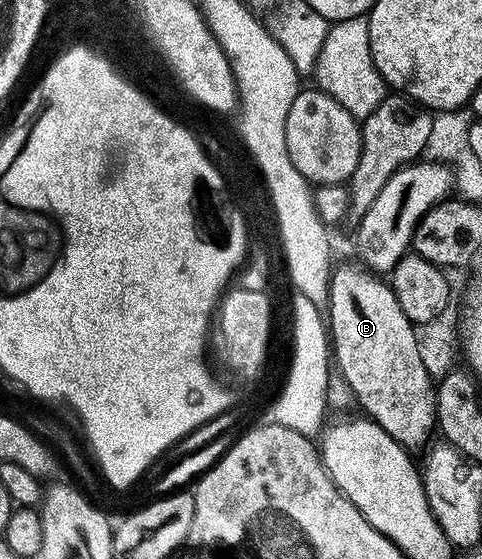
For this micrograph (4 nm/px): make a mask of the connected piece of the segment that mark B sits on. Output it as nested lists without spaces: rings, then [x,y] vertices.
[[[361,263],[342,264],[333,269],[330,273],[330,299],[328,301],[328,309],[330,308],[330,316],[328,312],[328,340],[332,345],[332,360],[336,365],[337,375],[346,379],[350,392],[354,396],[357,407],[362,407],[367,417],[375,420],[385,432],[392,434],[392,438],[396,438],[396,442],[400,442],[402,447],[407,450],[415,450],[414,448],[425,449],[427,447],[426,439],[430,435],[435,435],[436,425],[438,423],[438,393],[436,391],[435,381],[432,379],[430,369],[424,366],[424,358],[420,358],[420,350],[418,349],[418,334],[416,326],[408,318],[408,314],[404,314],[404,310],[400,310],[400,302],[396,302],[396,294],[391,290],[389,283],[381,275],[375,274],[369,268]]]

